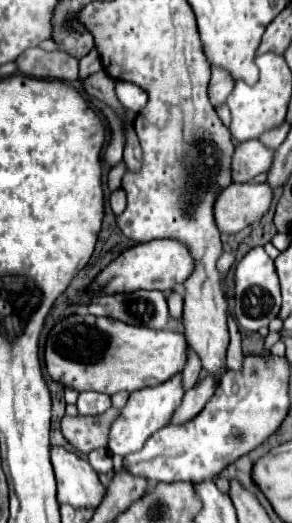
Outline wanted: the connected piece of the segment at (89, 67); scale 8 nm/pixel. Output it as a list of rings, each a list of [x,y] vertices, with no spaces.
[[[94,46],[82,60],[80,60],[80,82],[84,82],[90,74],[102,70],[102,64],[100,64],[100,54],[98,54],[98,48]]]

